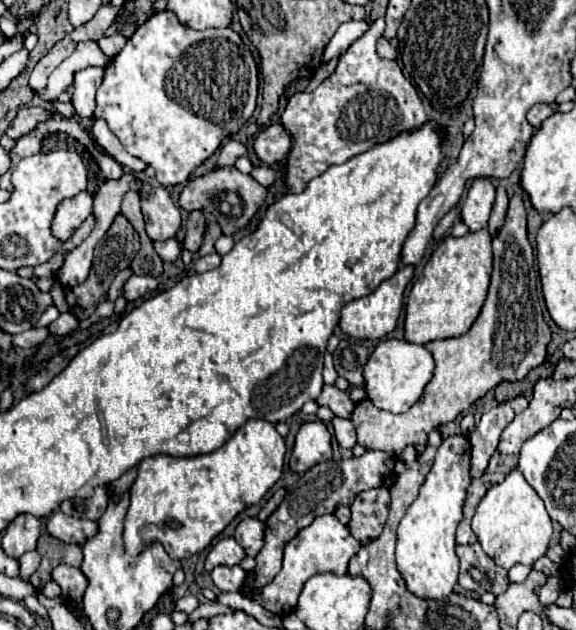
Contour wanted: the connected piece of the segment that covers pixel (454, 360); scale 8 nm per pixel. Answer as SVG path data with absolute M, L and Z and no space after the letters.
M512 196L504 226L492 238L494 270L488 298L482 306L480 316L464 336L434 340L426 344L434 356L436 370L422 398L408 412L392 414L380 410L368 398L356 404L350 420L356 426L358 444L370 450L382 450L390 456L400 454L408 444L422 452L426 448L430 430L452 422L458 414L466 412L478 398L482 398L500 382L522 380L532 368L544 362L552 332L542 316L540 276L534 268L534 254L526 234L526 210L522 198Z

